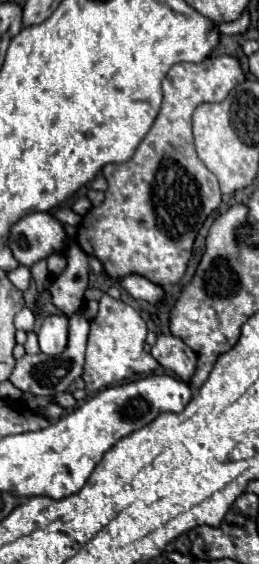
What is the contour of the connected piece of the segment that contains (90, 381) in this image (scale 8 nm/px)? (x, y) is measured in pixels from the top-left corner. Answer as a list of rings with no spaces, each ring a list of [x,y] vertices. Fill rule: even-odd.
[[[104,294],[100,298],[98,316],[90,324],[86,364],[82,374],[86,382],[86,394],[92,396],[102,388],[122,382],[134,374],[156,372],[160,364],[152,358],[152,354],[144,352],[144,342],[146,342],[146,322],[142,320],[142,316],[132,306]]]

